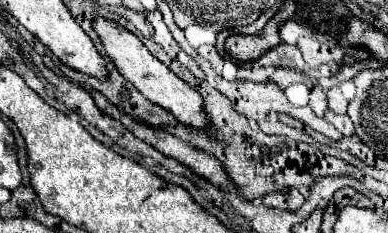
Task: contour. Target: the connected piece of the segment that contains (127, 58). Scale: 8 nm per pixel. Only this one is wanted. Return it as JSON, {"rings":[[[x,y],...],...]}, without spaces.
{"rings":[[[95,16],[91,20],[91,28],[99,36],[99,40],[101,40],[103,48],[105,48],[105,54],[111,58],[111,62],[115,64],[119,74],[127,82],[131,82],[147,100],[151,100],[151,102],[159,104],[161,108],[169,110],[179,122],[183,122],[187,126],[195,126],[195,128],[205,128],[207,126],[207,116],[203,112],[203,98],[199,96],[199,92],[195,88],[191,88],[189,84],[185,84],[181,78],[177,78],[163,62],[159,62],[141,44],[141,40],[135,34],[125,30],[119,22],[107,20],[103,16]]]}

